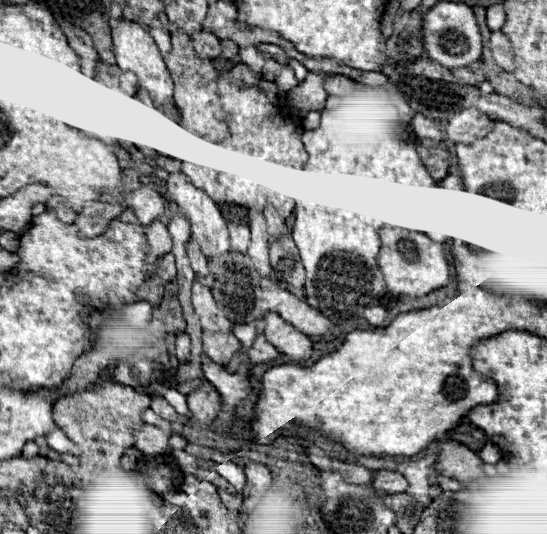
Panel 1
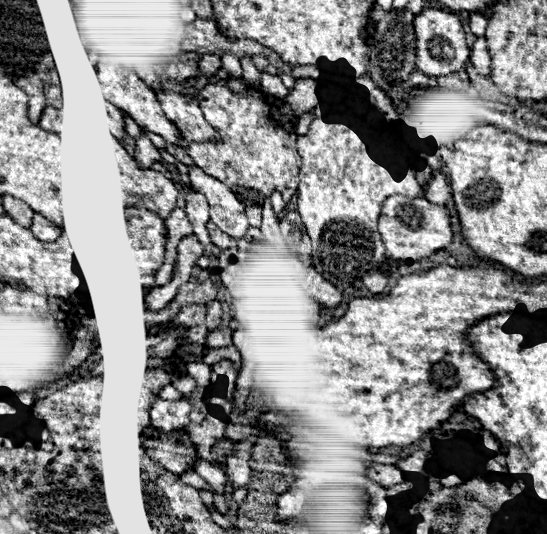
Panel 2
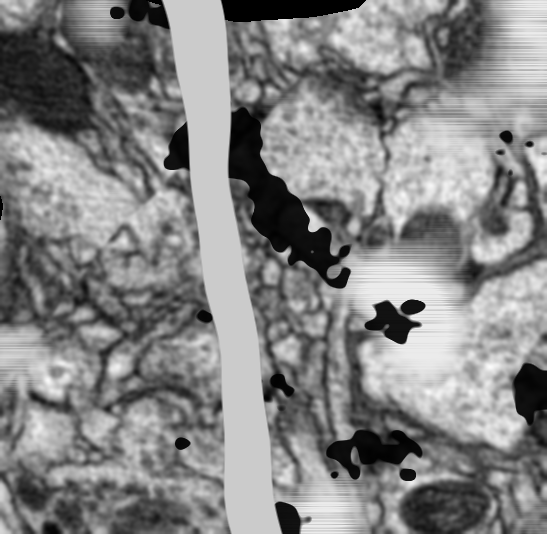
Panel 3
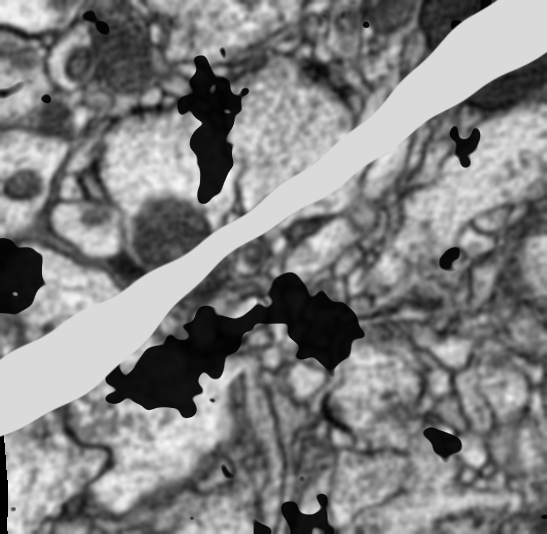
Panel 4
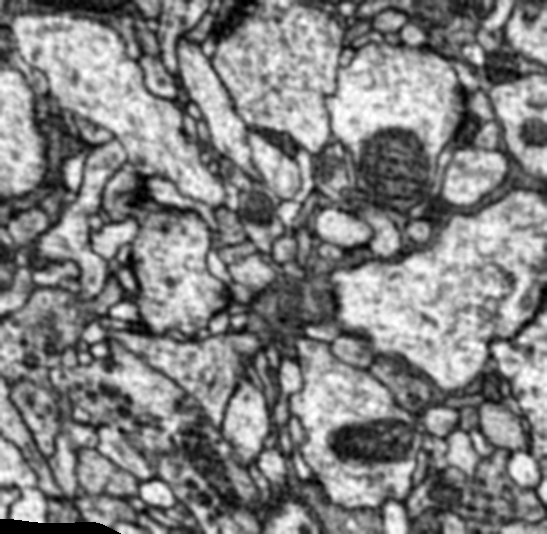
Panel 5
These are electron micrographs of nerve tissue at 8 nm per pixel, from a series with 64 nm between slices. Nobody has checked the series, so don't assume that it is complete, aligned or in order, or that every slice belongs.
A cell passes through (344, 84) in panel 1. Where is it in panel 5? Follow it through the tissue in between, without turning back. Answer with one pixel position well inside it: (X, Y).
(390, 20)

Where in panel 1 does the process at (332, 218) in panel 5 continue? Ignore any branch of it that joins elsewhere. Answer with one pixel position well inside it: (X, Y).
(289, 341)

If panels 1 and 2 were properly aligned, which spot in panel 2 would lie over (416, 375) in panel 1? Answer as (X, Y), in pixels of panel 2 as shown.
(397, 365)

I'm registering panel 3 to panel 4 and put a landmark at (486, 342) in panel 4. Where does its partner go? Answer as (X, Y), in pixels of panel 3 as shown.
(65, 328)

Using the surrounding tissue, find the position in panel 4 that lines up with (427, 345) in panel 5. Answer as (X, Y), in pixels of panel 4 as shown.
(135, 468)

